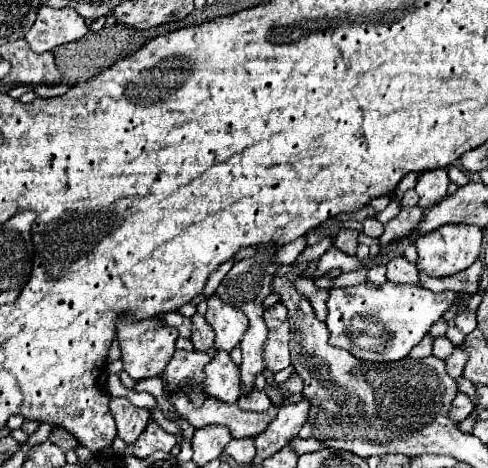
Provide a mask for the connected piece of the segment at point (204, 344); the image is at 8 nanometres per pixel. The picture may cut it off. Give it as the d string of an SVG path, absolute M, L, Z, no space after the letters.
M201 314L191 316L191 322L193 322L191 342L193 342L195 350L205 350L205 352L209 352L209 354L213 356L217 350L213 348L213 338L215 338L215 334L213 334L211 326L207 326L207 320L205 320Z

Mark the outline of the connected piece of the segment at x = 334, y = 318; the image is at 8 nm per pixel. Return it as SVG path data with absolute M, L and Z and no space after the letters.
M385 282L383 286L357 284L329 290L329 344L339 346L353 356L369 362L395 362L405 358L415 344L423 340L431 324L435 324L455 302L459 294L453 290L431 292L423 286L399 286Z

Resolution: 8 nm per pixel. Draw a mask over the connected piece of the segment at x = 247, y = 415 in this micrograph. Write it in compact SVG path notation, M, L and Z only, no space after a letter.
M175 390L175 394L171 394L169 400L175 406L175 410L195 428L207 424L225 424L231 430L233 438L257 436L267 428L267 424L275 418L275 414L281 408L271 404L265 412L243 412L237 404L219 402L211 396L207 396L207 402L203 402L203 406L193 406L189 398L183 398L181 390Z

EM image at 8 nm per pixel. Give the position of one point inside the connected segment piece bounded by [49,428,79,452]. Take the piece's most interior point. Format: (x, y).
(62, 438)

